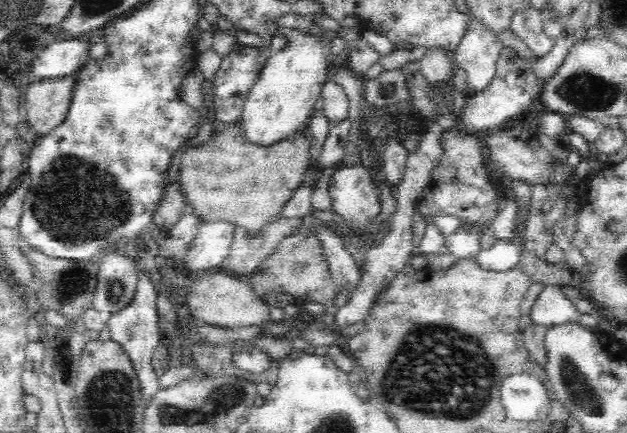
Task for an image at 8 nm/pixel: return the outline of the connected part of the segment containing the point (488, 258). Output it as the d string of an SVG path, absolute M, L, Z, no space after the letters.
M507 240L496 241L489 249L480 249L476 255L481 269L505 273L519 267L520 247Z

